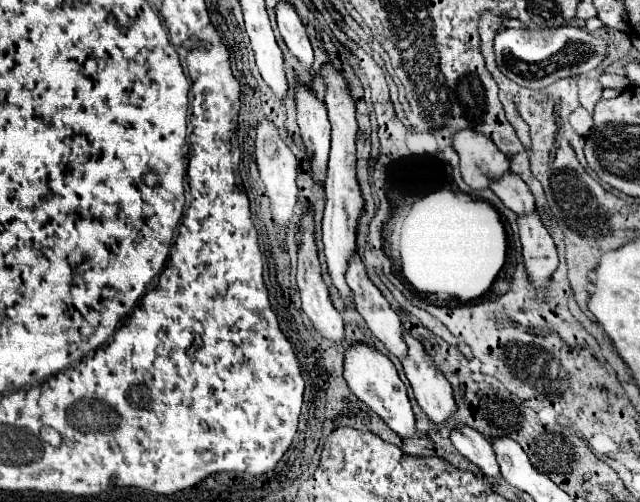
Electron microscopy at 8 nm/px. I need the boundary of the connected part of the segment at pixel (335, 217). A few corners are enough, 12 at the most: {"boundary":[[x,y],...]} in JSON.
{"boundary":[[323,65],[331,155],[323,245],[343,305],[363,197],[355,177],[355,105]]}

